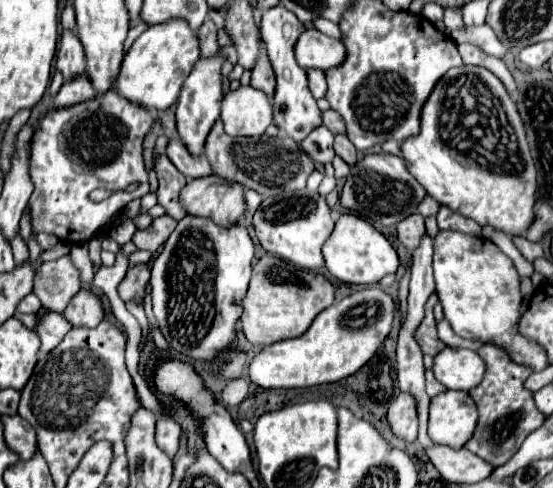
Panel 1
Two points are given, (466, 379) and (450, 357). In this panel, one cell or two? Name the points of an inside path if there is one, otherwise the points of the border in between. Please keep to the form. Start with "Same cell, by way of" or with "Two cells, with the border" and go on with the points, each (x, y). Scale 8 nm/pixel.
Same cell, by way of (458, 369)

